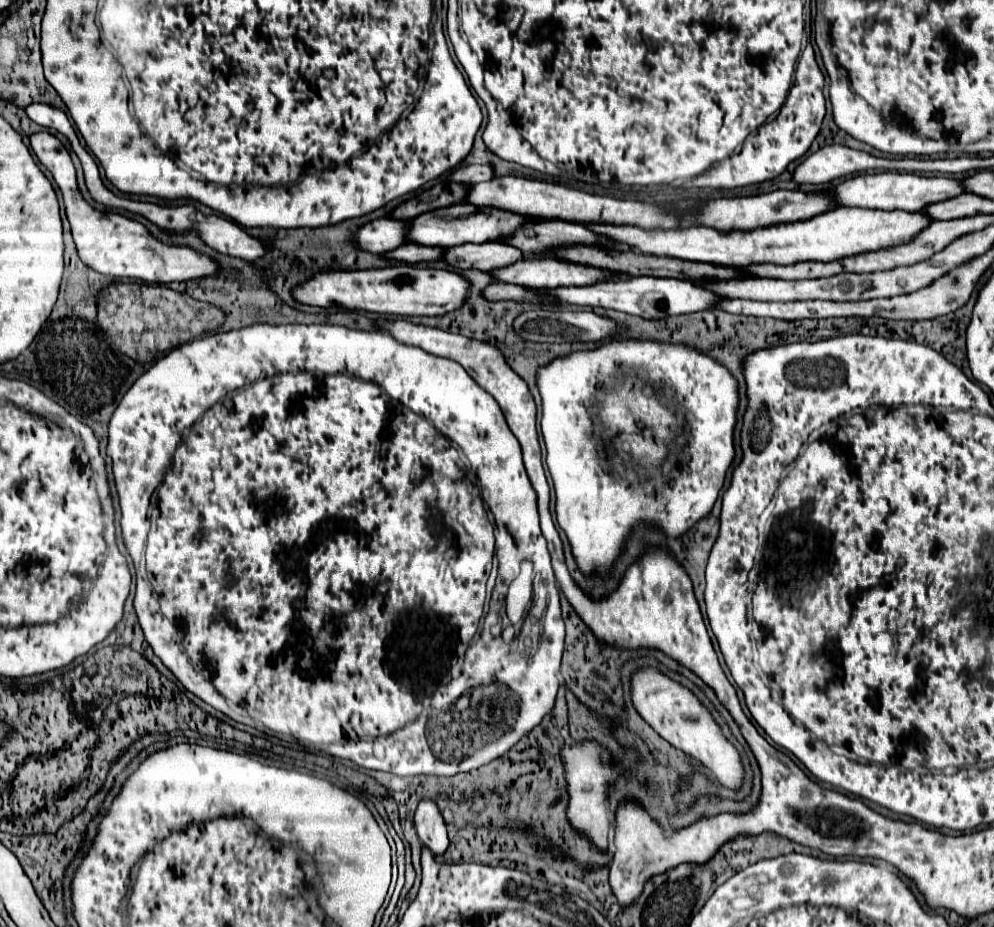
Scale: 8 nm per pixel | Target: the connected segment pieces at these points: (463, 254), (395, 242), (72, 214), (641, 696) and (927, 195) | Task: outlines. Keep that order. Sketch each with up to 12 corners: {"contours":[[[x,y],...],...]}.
{"contours":[[[505,242],[445,250],[453,268],[499,270],[523,258]],[[381,218],[359,228],[361,250],[385,254],[405,244],[409,220]],[[57,136],[31,148],[63,192],[89,268],[149,284],[223,270],[191,246],[155,238],[139,220],[101,212],[77,186]],[[631,674],[631,702],[661,738],[739,790],[735,744],[689,688]],[[859,174],[833,186],[839,206],[917,212],[965,194],[955,178]]]}

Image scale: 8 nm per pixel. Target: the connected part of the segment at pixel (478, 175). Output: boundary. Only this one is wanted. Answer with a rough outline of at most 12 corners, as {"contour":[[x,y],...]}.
{"contour":[[487,164],[461,166],[451,174],[453,182],[479,184],[493,178]]}

